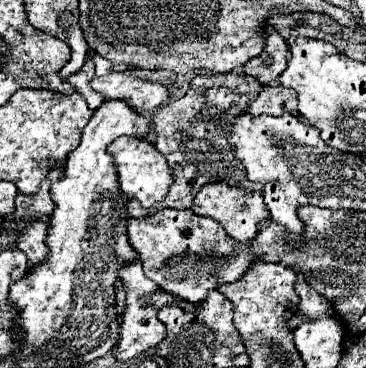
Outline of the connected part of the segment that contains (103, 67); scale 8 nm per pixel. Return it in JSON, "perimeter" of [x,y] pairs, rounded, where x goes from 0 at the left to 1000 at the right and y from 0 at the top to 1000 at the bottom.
{"perimeter":[[[251,144],[251,155],[240,155],[240,160],[251,160],[251,171],[260,177],[260,204],[265,209],[276,209],[284,201],[284,193],[339,193],[339,188],[363,188],[358,177],[322,174],[311,177],[301,171],[284,155],[273,155],[268,144]]]}

